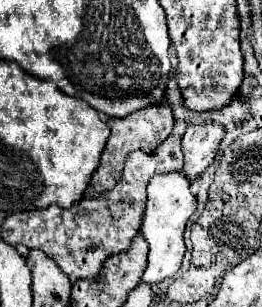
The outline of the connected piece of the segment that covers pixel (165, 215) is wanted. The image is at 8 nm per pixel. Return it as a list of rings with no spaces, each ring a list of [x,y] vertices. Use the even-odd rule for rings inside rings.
[[[182,171],[168,173],[168,175],[154,175],[150,179],[146,213],[140,227],[140,233],[148,243],[148,265],[142,275],[142,283],[146,285],[160,283],[172,277],[180,269],[182,257],[186,253],[182,235],[194,211],[196,211],[196,197],[190,193],[190,181],[186,181],[186,175]]]

